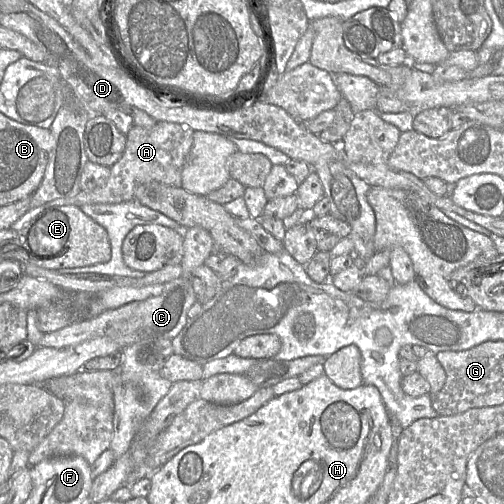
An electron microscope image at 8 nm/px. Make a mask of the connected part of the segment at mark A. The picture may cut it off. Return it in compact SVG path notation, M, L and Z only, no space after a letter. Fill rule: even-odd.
M158 121L152 128L133 126L126 136L126 146L122 157L110 167L110 176L104 186L91 191L80 190L68 199L58 199L39 207L30 208L16 220L10 228L20 231L31 219L44 208L51 205L115 204L134 201L134 192L138 184L157 181L176 188L182 187L182 170L193 145L191 127L179 123Z

